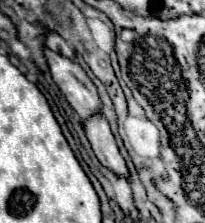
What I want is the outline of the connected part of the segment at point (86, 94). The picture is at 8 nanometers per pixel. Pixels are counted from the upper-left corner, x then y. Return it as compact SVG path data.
M44 47L44 59L48 63L50 75L52 75L54 83L58 85L60 93L64 95L68 105L82 119L100 111L98 91L96 91L94 83L88 79L88 75L84 73L84 69L76 61L62 57L60 53L50 51L48 47Z

